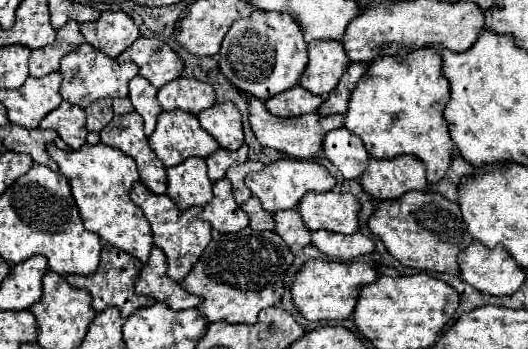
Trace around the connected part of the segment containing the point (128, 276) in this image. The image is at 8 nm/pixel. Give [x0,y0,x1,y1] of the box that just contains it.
[64,245,154,319]

